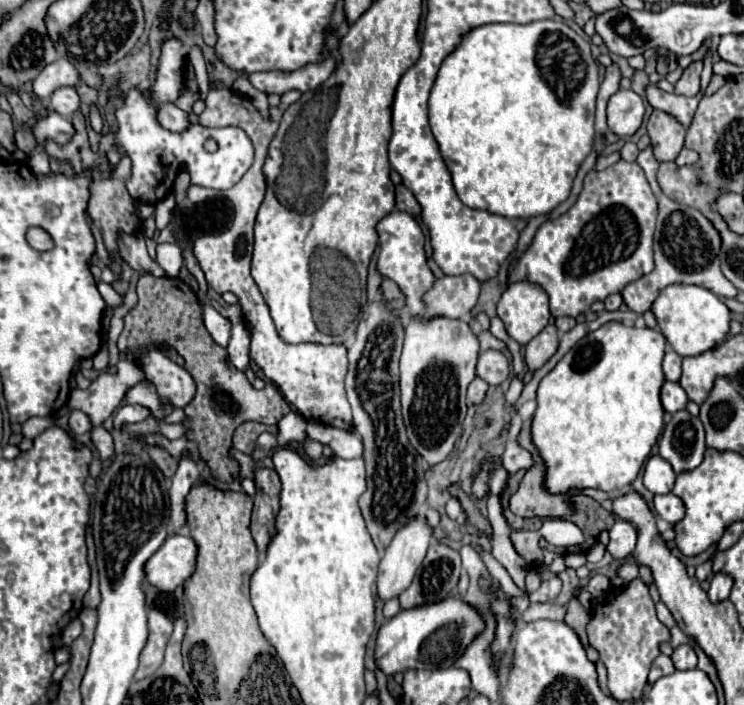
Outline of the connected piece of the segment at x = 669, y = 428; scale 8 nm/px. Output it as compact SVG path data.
M686 409L674 413L672 421L662 431L658 447L660 457L666 459L676 473L696 469L704 461L706 453L702 421L692 417Z

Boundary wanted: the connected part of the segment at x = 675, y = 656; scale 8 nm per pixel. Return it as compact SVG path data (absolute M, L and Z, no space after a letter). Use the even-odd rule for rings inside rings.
M682 643L674 649L672 653L672 661L676 665L676 669L694 669L696 667L696 653L688 643Z

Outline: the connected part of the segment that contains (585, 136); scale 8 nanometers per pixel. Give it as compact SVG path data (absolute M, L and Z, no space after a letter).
M544 19L526 25L492 23L470 29L444 59L430 93L430 129L460 201L510 219L550 213L572 189L584 157L594 145L594 107L600 87L590 43L566 23Z

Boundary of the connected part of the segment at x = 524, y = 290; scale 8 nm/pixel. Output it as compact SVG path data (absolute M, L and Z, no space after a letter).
M512 283L498 301L498 317L504 321L508 335L522 347L526 347L548 325L548 295L534 283Z

